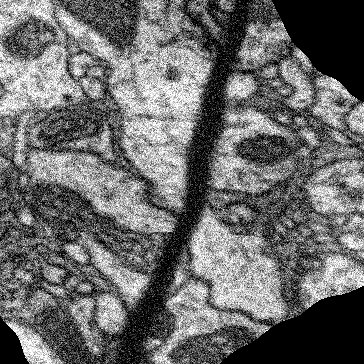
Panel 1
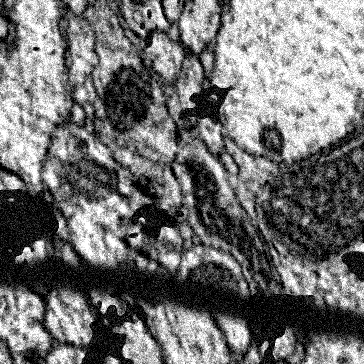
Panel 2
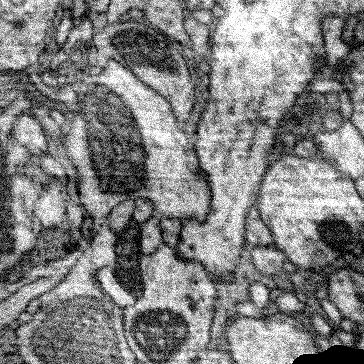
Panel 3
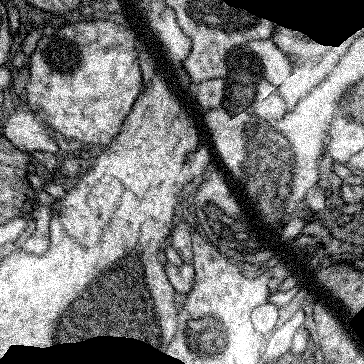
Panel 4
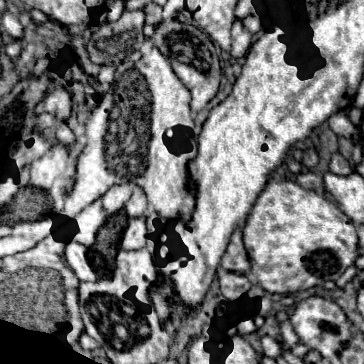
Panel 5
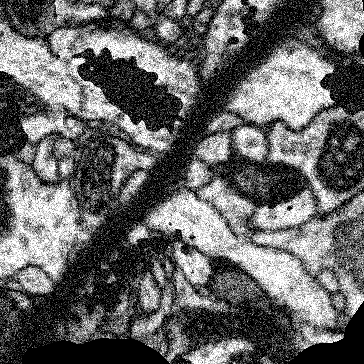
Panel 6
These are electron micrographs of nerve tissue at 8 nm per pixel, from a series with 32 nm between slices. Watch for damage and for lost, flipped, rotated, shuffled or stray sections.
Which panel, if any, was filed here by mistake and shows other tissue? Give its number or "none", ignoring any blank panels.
2

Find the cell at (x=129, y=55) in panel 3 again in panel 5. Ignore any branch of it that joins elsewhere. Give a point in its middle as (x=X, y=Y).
(x=192, y=56)

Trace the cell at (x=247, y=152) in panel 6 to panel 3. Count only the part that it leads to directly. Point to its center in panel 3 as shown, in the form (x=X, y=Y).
(x=150, y=238)

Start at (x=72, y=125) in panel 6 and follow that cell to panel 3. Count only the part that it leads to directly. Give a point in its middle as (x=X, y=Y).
(x=200, y=35)

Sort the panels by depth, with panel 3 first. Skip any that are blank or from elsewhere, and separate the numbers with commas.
3, 5, 4, 1, 6

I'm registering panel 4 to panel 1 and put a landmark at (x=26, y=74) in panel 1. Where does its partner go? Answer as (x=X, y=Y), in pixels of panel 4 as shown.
(x=231, y=308)

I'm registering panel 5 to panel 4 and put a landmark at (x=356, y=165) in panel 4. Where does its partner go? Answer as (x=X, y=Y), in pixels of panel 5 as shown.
(x=44, y=139)

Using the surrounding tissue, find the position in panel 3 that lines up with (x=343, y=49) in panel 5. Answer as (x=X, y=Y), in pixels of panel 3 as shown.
(x=293, y=21)

